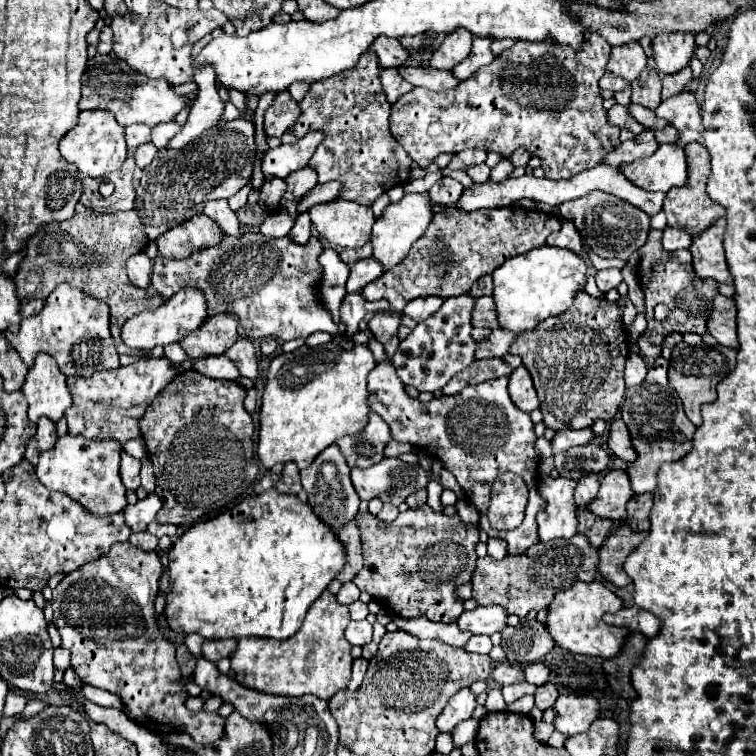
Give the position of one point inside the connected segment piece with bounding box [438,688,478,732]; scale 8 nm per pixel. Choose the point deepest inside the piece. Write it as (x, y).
(460, 707)

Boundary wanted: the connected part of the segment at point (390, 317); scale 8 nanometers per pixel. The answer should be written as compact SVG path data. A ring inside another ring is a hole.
M390 310L390 312L376 312L376 314L370 318L370 322L368 322L370 332L374 334L374 338L376 338L378 342L384 344L386 354L388 354L390 358L394 356L394 352L396 352L396 348L398 348L398 344L400 344L396 332L398 332L398 328L402 326L402 318L404 318L402 312L392 312L392 310Z

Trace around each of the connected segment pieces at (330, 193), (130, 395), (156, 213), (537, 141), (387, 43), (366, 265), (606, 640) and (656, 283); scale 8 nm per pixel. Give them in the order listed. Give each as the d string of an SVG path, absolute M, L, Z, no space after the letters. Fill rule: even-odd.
M340 182L318 184L318 186L314 186L314 188L302 198L302 204L298 206L298 212L308 212L308 208L312 208L314 204L336 200L336 198L340 196L340 192L342 192L342 184L340 184Z
M144 358L130 366L120 366L116 370L94 372L90 378L68 376L68 388L74 396L72 406L66 410L68 432L82 434L90 438L118 438L122 444L130 438L140 438L138 416L146 410L156 394L176 376L172 362L164 358Z
M238 118L220 122L180 150L158 150L152 164L142 170L136 188L136 212L142 218L146 236L156 240L170 228L200 214L208 200L230 198L236 194L252 174L254 146L254 124L246 118Z
M588 32L580 48L558 42L518 40L512 48L496 56L490 66L480 68L454 90L430 92L426 88L412 88L408 94L400 96L392 104L390 132L420 168L432 164L442 152L456 154L466 148L478 148L510 158L518 148L524 148L530 156L542 160L546 178L568 180L578 172L600 164L620 144L620 128L608 122L608 114L602 106L602 88L598 86L598 80L606 74L608 60L610 44L598 32Z
M378 36L378 40L374 40L374 44L372 44L372 50L378 54L382 68L404 66L406 60L410 58L410 54L406 52L406 48L400 44L398 38Z
M364 258L350 266L350 276L346 282L348 292L360 292L366 284L380 278L384 274L384 266L376 258Z
M602 580L592 582L576 582L572 588L562 590L554 596L552 604L548 606L548 618L546 626L556 644L562 648L574 652L574 654L586 654L586 656L600 656L600 658L614 658L618 656L622 644L626 644L628 630L622 626L610 626L602 620L606 612L618 612L624 606L622 598L618 598Z
M650 230L650 236L646 244L638 250L640 262L638 262L638 278L640 286L644 292L644 302L646 302L646 320L648 328L640 334L636 346L640 350L640 356L644 358L646 366L652 368L654 362L662 354L662 338L668 336L670 332L694 332L694 334L706 334L706 324L712 312L712 302L714 296L718 294L718 282L710 278L700 278L694 272L692 266L692 254L688 250L674 250L668 252L662 248L662 230ZM656 304L666 304L670 308L668 318L662 322L654 320L654 306Z

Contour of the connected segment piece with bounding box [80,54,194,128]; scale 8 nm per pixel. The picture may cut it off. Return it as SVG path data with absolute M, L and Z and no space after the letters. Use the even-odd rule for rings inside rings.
M96 54L88 60L82 76L80 110L108 110L124 128L132 124L148 124L154 128L158 124L172 122L184 108L192 108L192 104L194 100L174 92L174 86L168 84L168 80L152 80L114 56Z

